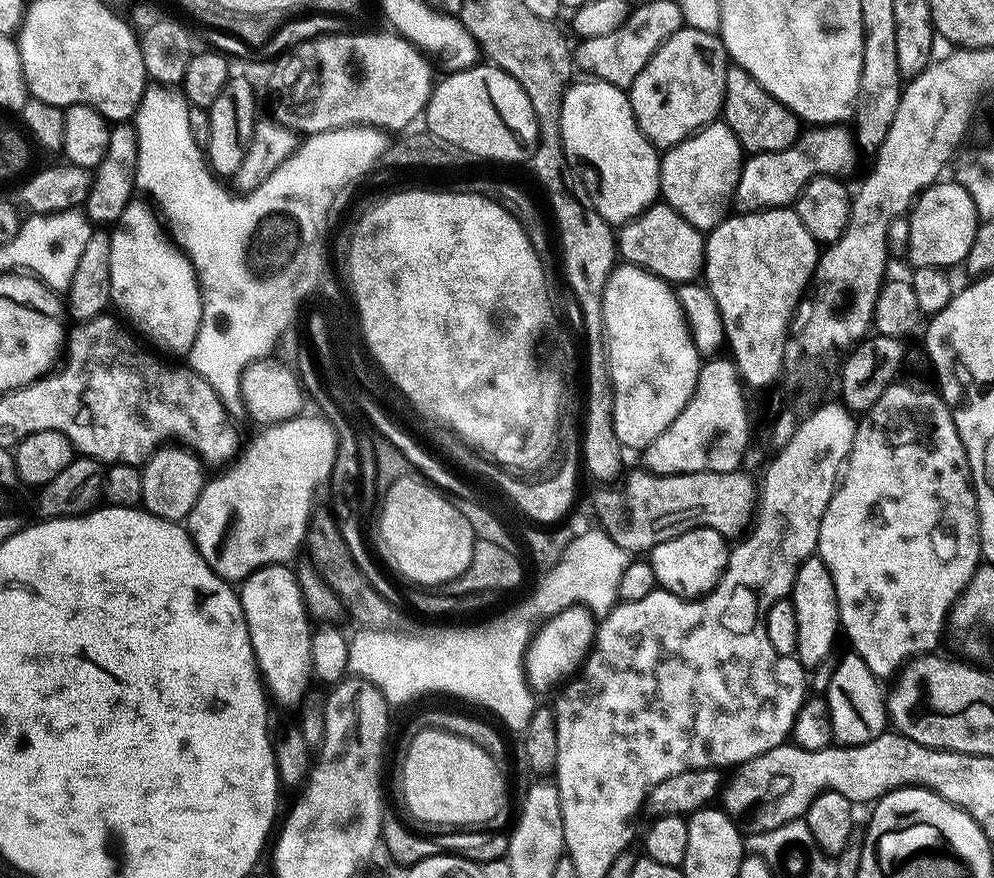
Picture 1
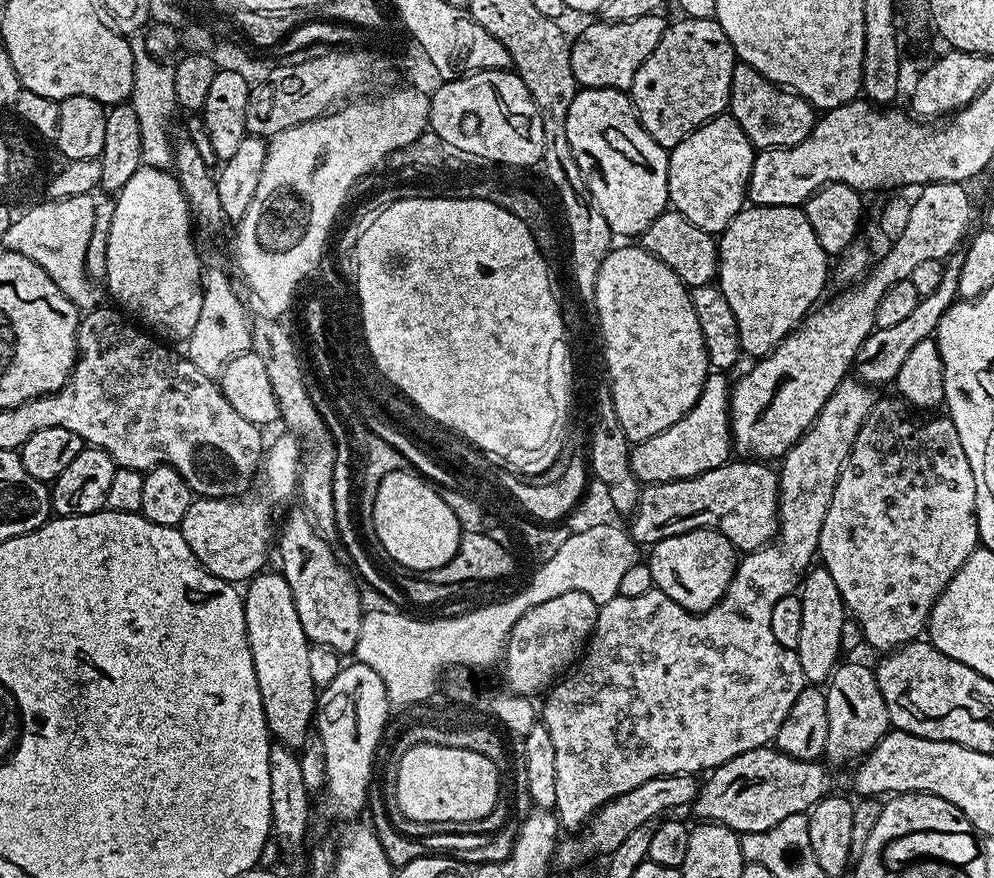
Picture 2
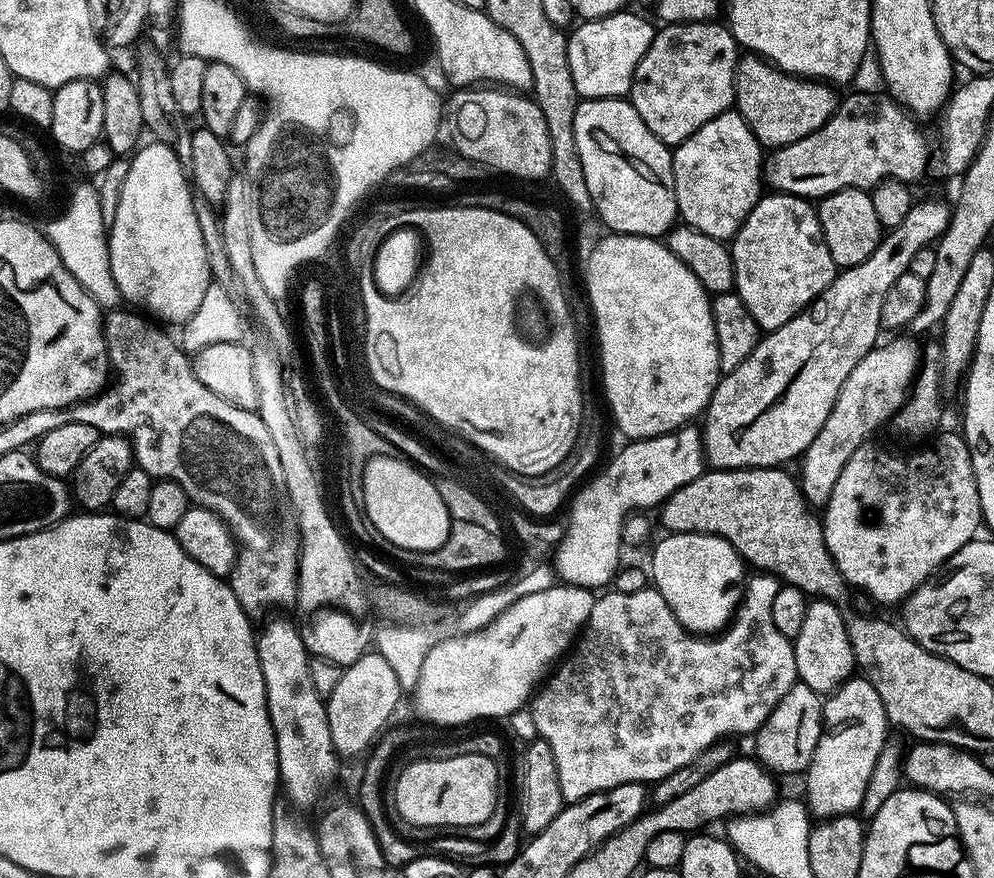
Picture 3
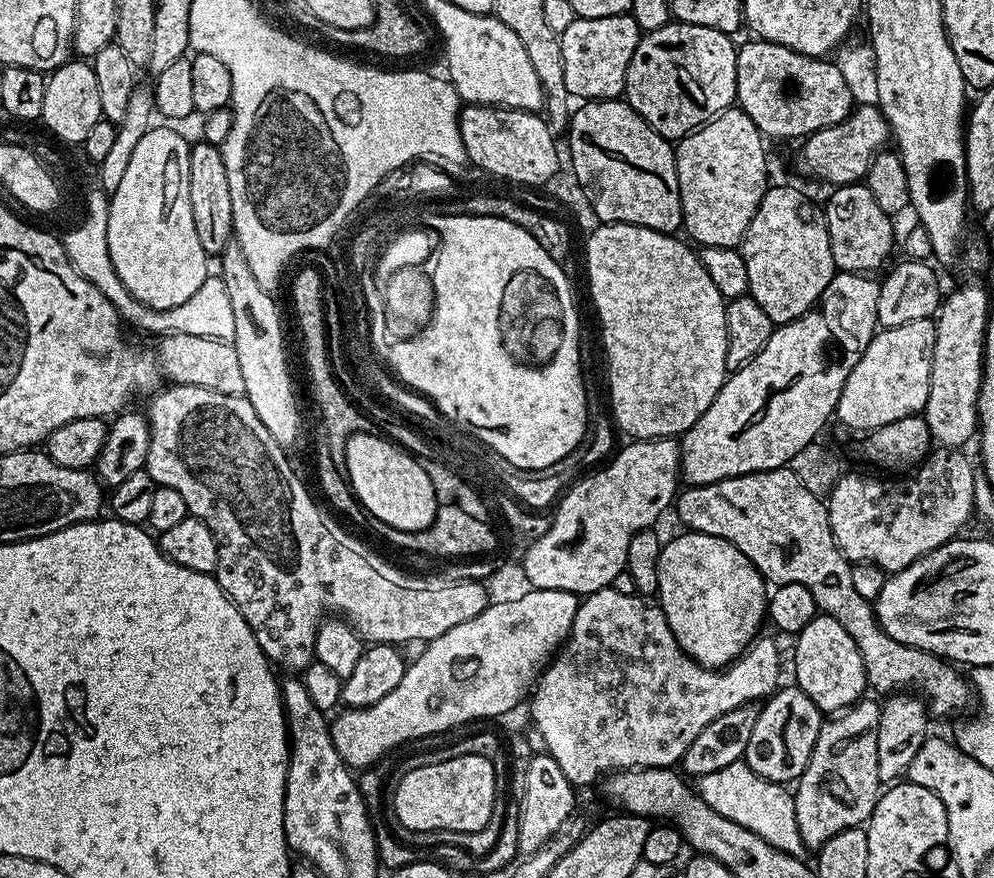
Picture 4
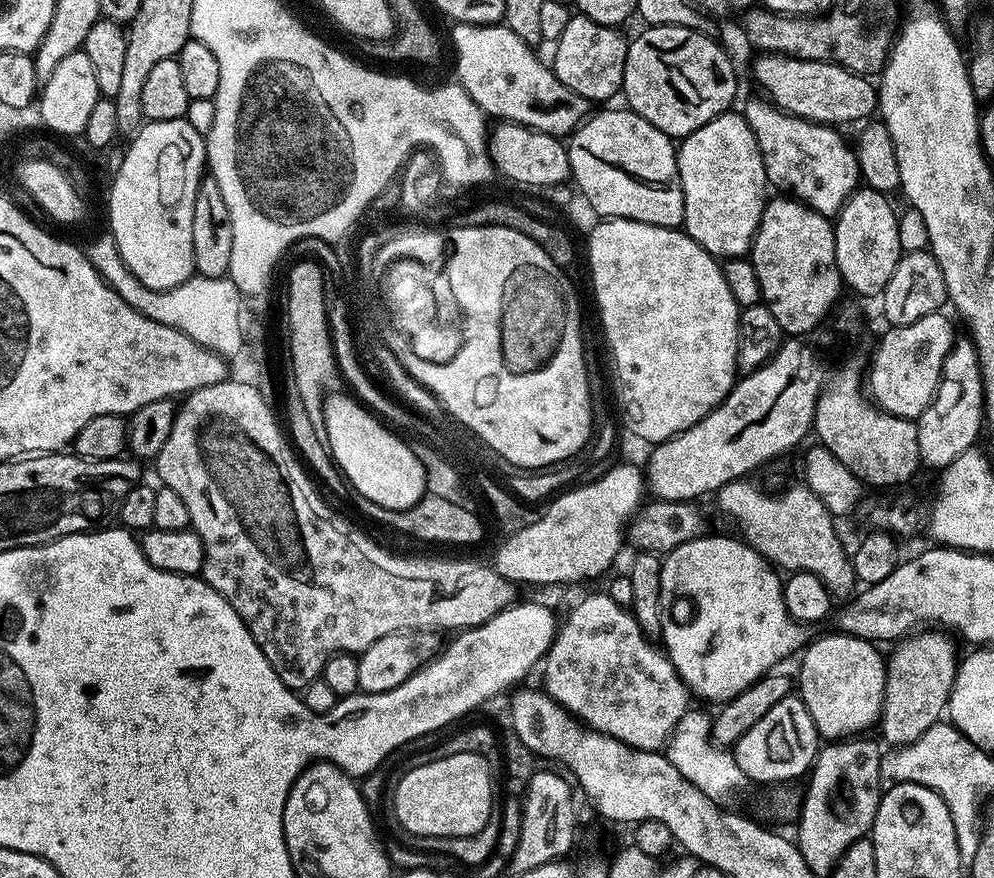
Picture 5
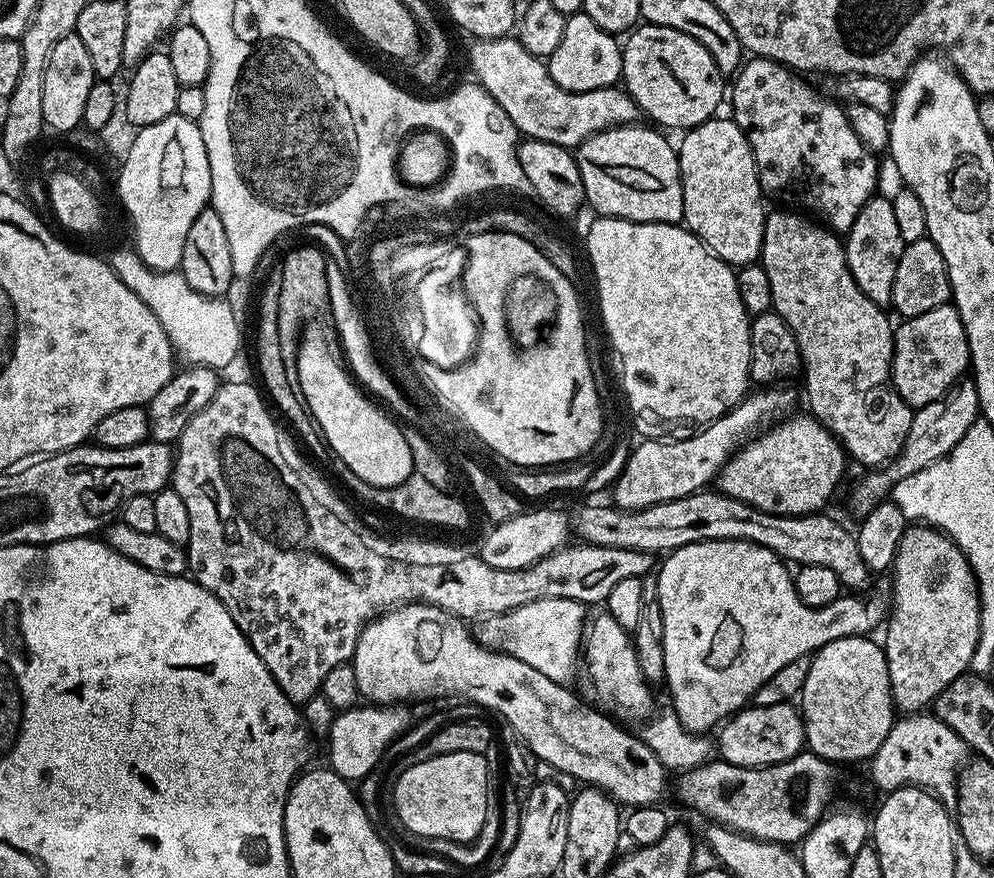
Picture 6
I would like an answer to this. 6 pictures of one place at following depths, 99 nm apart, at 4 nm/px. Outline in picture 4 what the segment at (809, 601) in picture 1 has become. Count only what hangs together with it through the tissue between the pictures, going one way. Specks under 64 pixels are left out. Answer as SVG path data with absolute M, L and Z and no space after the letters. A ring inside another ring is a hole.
M818 614L795 637L796 640L796 680L795 687L801 688L818 706L822 714L839 714L851 708L865 695L868 688L866 666L862 664L862 654L854 646L854 638L842 630L842 625L834 618Z

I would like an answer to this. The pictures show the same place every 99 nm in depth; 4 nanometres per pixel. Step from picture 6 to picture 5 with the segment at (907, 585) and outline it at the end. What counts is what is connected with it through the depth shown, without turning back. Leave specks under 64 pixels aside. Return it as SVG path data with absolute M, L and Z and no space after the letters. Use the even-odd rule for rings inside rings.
M917 630L893 647L897 648L886 660L884 701L878 721L879 739L885 745L893 749L906 747L921 738L930 727L941 723L956 677L955 643L957 641L947 631Z

